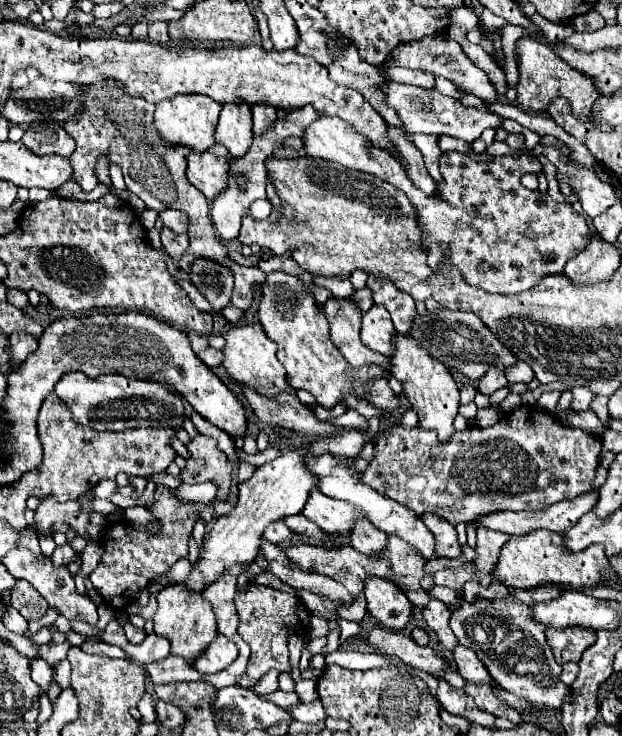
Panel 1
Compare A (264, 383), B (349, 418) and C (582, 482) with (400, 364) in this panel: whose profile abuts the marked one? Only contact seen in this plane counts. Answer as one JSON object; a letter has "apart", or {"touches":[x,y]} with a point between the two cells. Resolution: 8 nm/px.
{"A":"apart","B":"apart","C":{"touches":[436,434]}}

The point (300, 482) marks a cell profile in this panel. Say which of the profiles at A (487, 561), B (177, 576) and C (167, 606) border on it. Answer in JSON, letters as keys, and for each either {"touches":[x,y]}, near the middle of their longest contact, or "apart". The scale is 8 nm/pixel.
{"A":"apart","B":{"touches":[189,574]},"C":{"touches":[189,592]}}

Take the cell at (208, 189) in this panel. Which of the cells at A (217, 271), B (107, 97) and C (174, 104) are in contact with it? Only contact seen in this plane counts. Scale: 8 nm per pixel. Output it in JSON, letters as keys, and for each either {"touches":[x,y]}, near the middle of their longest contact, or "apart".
{"A":"apart","B":{"touches":[191,182]},"C":{"touches":[199,152]}}

